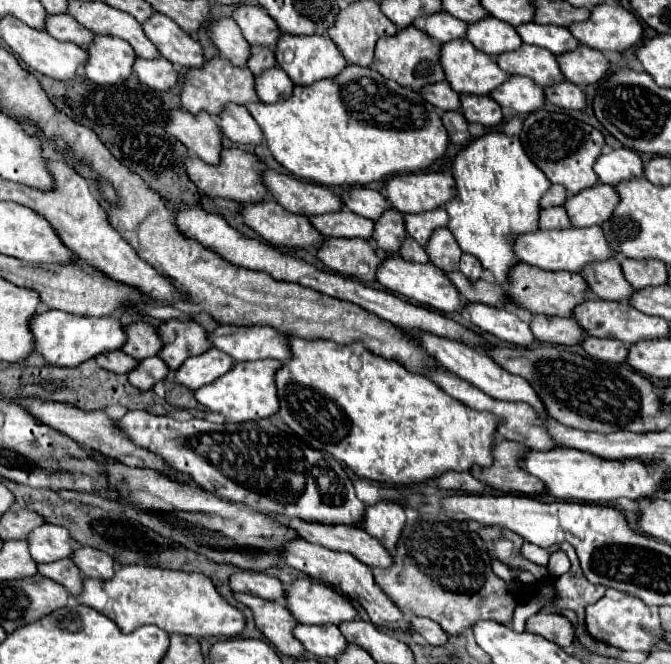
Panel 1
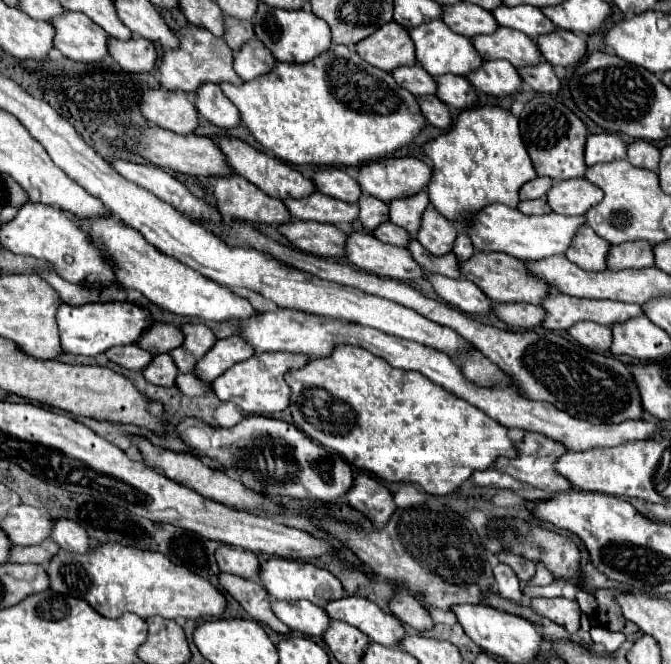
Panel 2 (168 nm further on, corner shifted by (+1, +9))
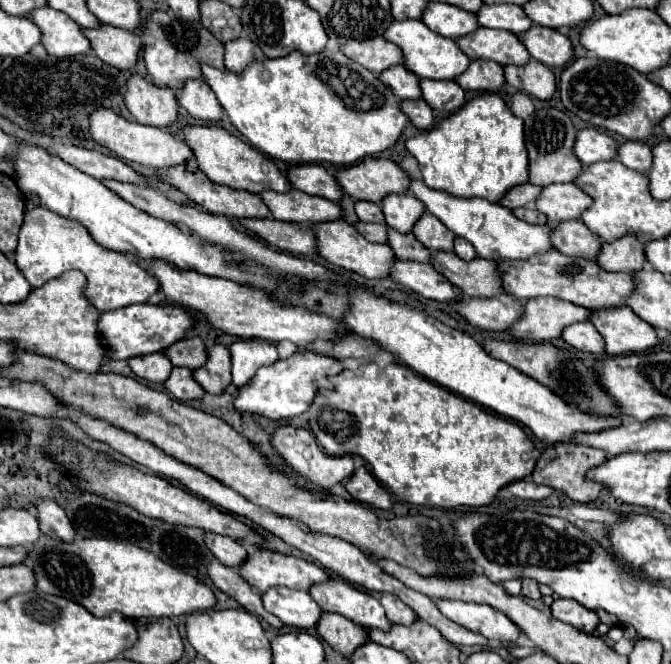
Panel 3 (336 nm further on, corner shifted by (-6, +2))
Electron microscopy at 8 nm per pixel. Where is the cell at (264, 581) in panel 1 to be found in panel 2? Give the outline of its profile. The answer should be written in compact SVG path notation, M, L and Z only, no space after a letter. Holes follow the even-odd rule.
M221 545L215 551L215 559L219 563L219 569L225 573L233 573L233 575L247 577L247 579L257 577L257 573L259 573L257 557L249 551L243 551L243 549Z

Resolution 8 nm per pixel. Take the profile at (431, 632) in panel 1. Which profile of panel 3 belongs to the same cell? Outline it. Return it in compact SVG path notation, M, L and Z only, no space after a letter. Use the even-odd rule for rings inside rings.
M382 594L380 598L384 610L386 610L386 616L394 622L394 624L402 624L402 626L410 626L416 622L416 614L414 610L410 610L400 598L392 596L392 594Z

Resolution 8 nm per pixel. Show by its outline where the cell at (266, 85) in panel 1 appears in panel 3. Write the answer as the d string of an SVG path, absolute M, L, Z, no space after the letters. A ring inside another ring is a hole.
M248 38L228 42L228 44L224 44L224 48L226 48L226 54L224 54L226 56L226 68L230 72L236 72L236 74L242 74L254 62L266 60L264 52Z

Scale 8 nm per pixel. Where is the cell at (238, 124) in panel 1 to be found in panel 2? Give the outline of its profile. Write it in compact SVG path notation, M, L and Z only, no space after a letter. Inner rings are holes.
M205 83L193 93L193 103L205 119L209 119L213 125L231 129L241 123L237 107L223 95L223 91L215 83Z

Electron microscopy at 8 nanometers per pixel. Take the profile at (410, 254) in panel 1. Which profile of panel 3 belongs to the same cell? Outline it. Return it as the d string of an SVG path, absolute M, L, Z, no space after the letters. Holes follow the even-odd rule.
M360 222L360 224L356 224L356 228L358 228L358 232L360 232L366 240L370 240L370 242L380 242L380 244L388 242L388 226L386 226L386 224Z

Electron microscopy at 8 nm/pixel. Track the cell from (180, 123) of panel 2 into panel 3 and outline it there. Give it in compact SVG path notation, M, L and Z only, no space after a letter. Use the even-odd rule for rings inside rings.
M134 74L128 80L124 102L136 122L156 128L170 128L180 120L180 104L172 88L158 88Z

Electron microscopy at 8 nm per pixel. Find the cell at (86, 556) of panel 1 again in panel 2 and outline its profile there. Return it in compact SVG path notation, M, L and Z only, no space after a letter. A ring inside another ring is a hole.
M55 519L53 521L53 533L51 539L67 551L75 551L75 553L87 553L91 549L89 543L89 535L85 533L83 527L79 527L77 523L69 521L69 519Z

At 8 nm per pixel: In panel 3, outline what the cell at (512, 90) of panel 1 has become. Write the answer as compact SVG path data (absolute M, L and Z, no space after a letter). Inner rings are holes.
M472 60L464 76L456 78L464 90L476 92L500 92L506 86L504 68L490 60Z

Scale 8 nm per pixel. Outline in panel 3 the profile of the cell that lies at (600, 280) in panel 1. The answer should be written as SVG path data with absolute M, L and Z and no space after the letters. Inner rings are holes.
M566 220L556 224L556 250L560 250L564 256L596 262L600 248L602 240L592 234L582 220Z

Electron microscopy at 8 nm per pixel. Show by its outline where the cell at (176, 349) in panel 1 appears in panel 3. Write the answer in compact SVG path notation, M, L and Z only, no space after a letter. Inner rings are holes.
M222 344L206 346L208 360L202 368L196 368L194 380L210 394L220 394L230 384L230 352Z

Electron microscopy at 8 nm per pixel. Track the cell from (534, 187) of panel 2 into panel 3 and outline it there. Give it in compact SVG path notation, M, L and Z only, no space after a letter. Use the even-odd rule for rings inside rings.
M520 184L520 186L512 188L512 190L500 200L500 204L506 206L506 208L510 208L510 210L514 210L514 208L518 208L518 206L528 206L530 202L534 204L534 202L538 200L540 192L542 192L542 188L536 188L534 184Z

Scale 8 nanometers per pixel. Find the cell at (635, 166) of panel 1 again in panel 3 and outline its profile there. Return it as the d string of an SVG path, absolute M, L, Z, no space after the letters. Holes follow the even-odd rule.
M584 128L584 130L578 130L574 152L584 166L590 166L596 162L616 160L618 146L606 132L598 132L594 128Z

